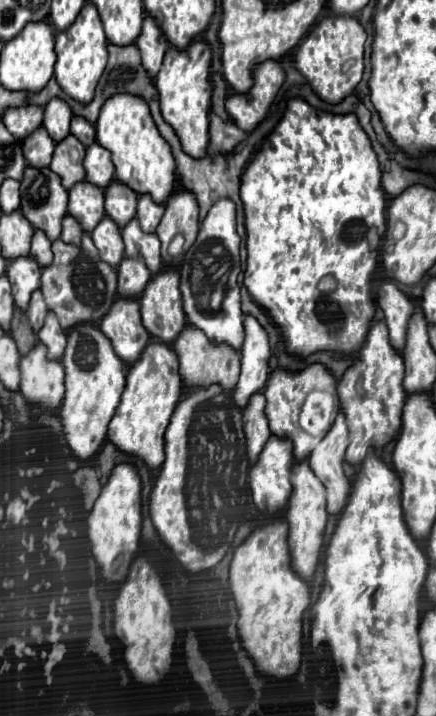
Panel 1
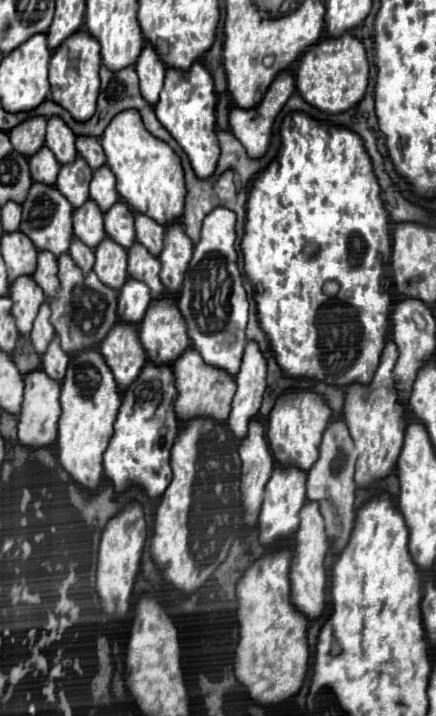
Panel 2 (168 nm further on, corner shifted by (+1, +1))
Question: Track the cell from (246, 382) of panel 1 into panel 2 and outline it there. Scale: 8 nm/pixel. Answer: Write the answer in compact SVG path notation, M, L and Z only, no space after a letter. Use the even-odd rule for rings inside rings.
M256 341L246 345L242 367L236 375L236 385L238 389L232 401L228 425L234 431L234 437L242 439L248 431L248 421L258 413L266 391L266 359Z

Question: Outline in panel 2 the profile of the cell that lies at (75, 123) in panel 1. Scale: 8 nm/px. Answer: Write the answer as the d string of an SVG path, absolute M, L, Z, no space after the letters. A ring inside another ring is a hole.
M80 135L76 139L76 149L90 163L92 169L98 169L100 165L106 163L106 155L104 155L104 151L102 151L102 147L100 147L100 143L98 143L96 137Z

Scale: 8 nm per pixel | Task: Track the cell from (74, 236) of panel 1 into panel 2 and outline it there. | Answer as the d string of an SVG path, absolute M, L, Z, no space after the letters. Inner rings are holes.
M72 237L72 243L70 243L70 257L74 259L74 263L82 269L82 271L90 271L92 265L94 265L94 251L84 245L78 237Z

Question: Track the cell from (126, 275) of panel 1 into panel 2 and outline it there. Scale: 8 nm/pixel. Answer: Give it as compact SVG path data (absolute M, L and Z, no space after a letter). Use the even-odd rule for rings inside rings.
M128 277L122 289L118 291L118 317L124 323L138 325L142 321L142 315L146 313L146 307L150 305L152 295L146 283Z

